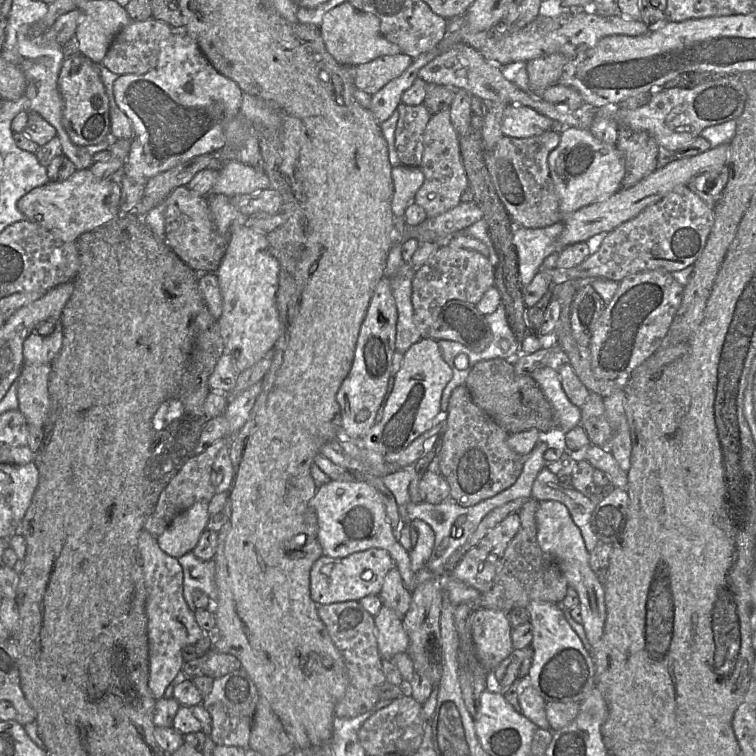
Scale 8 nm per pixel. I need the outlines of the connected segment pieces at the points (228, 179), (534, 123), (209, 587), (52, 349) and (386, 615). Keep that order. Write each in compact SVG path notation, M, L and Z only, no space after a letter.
M238 160L225 162L213 186L213 193L228 197L251 194L270 188L270 180L263 167L253 167Z
M509 104L503 113L501 130L506 136L525 138L551 130L554 123L557 122L531 107Z
M191 551L177 560L183 570L183 596L188 607L193 612L196 610L192 597L196 589L203 591L214 605L217 599L214 559L201 560Z
M56 323L49 335L30 334L23 343L25 364L50 364L59 354L63 342L62 326Z
M382 605L377 615L373 617L381 658L390 660L398 653L407 652L409 638L403 626L403 618L386 605Z

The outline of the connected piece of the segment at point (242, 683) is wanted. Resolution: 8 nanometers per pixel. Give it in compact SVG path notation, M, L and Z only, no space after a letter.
M241 668L213 681L203 706L211 716L210 738L215 745L249 748L250 731L260 694L245 669Z

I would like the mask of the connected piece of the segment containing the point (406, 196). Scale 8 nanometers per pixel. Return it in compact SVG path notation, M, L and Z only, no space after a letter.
M399 165L392 167L394 194L392 212L395 218L404 218L407 207L415 201L417 191L423 185L424 173L420 167Z

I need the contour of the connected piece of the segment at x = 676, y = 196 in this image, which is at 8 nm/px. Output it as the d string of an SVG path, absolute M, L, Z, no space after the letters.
M679 186L660 201L647 207L635 218L606 233L599 248L581 264L569 269L541 268L539 271L546 274L553 285L562 284L569 280L609 279L620 282L628 275L655 269L664 269L668 272L680 271L688 266L693 266L700 257L714 221L713 207L709 206L687 186Z

